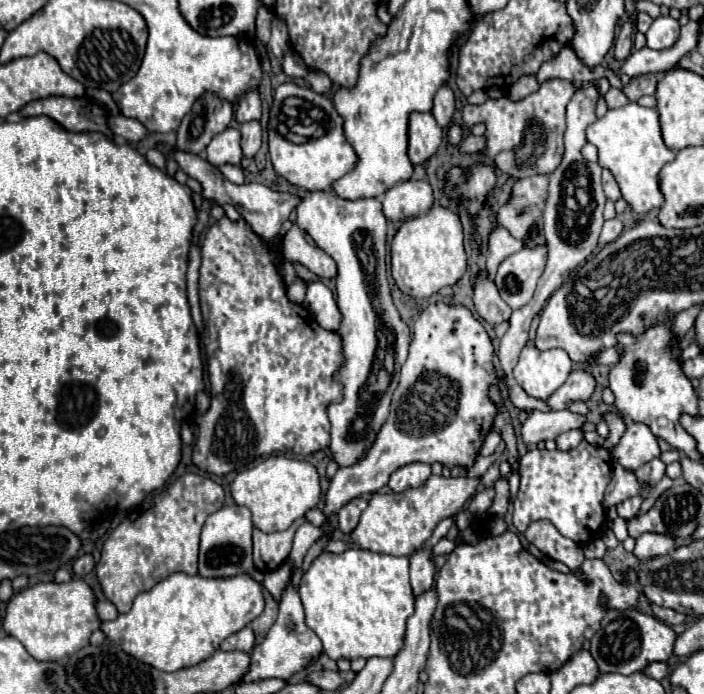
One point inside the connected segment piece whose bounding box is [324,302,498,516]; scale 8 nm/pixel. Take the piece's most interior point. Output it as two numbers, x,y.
441,412

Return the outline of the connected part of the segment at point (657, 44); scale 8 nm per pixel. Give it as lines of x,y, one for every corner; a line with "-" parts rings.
660,16
652,22
650,30
646,32
648,48
652,50
664,50
670,48
680,36
680,24
672,16

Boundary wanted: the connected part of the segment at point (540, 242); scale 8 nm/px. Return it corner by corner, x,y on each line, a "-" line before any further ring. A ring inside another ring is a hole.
536,224
536,226
530,226
530,230
528,230
528,234
524,236
526,238
526,248
532,248
532,246
546,246
548,242
546,242
546,238
544,238
544,234
542,234
542,228
540,228
540,224

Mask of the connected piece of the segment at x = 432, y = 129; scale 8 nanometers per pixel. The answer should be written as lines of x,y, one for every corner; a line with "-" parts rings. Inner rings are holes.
430,112
426,114
412,114
410,116
410,146
408,156
412,164
426,162
442,142
442,128
436,124

